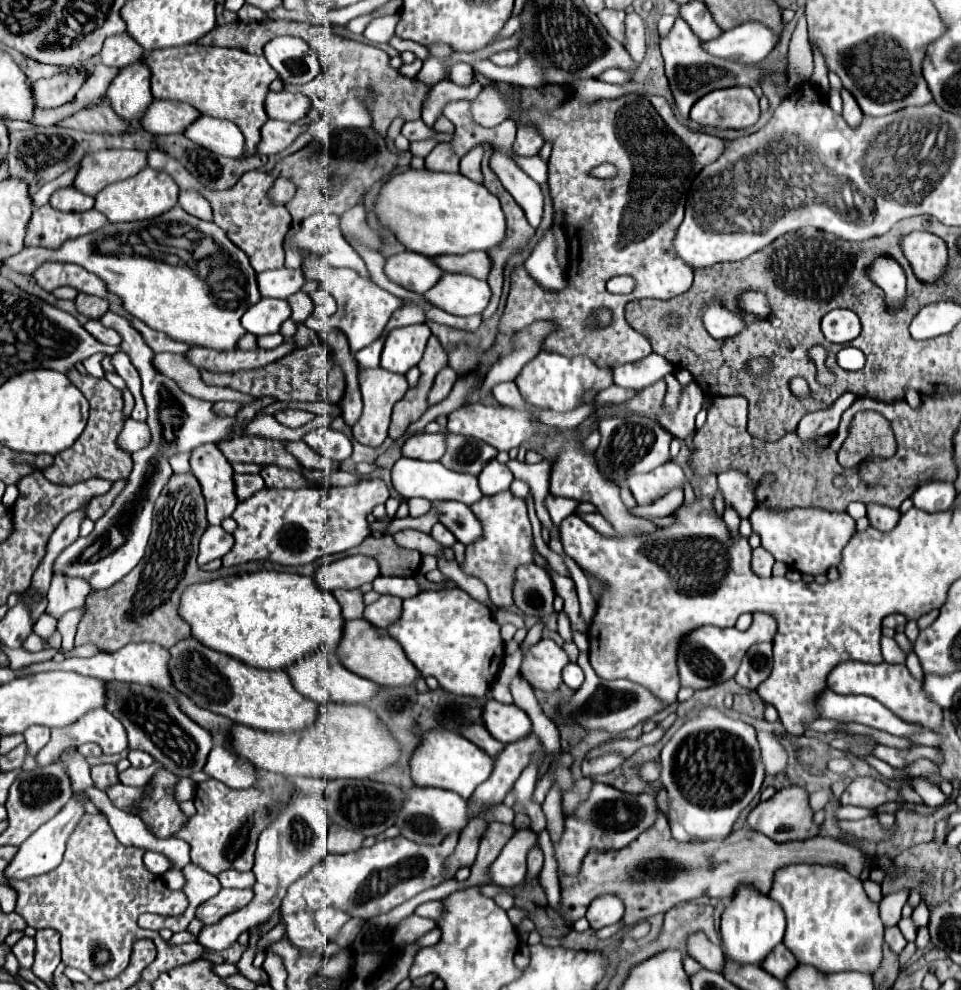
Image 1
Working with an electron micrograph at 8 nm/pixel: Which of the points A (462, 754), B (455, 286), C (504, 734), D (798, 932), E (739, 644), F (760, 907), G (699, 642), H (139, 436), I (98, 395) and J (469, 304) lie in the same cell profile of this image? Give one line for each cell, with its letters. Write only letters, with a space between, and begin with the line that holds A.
A
B J
C
D
E G
F
H
I

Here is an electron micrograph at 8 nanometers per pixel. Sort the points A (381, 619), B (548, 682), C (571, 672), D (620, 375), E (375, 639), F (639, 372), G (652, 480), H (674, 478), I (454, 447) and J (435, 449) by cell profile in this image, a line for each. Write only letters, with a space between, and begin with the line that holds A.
A
B
C
D F
E
G H
I
J

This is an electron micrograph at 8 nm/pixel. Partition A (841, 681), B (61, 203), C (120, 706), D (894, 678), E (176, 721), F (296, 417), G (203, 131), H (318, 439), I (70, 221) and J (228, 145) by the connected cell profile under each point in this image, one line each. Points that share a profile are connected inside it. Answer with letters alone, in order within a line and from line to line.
A D
B
C E
F
G J
H
I

